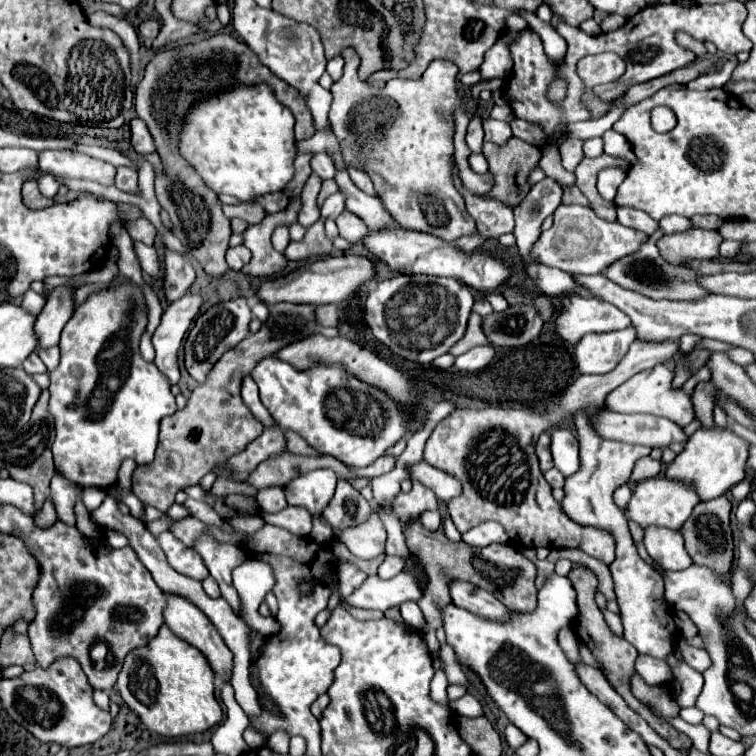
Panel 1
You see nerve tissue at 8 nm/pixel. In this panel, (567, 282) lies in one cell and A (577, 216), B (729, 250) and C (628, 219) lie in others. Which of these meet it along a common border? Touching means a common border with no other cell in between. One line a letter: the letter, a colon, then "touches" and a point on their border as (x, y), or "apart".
A: touches (552, 267)
B: apart
C: apart

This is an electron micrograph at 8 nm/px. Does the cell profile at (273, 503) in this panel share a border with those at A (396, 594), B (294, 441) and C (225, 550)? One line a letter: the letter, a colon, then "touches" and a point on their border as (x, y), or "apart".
A: apart
B: apart
C: apart

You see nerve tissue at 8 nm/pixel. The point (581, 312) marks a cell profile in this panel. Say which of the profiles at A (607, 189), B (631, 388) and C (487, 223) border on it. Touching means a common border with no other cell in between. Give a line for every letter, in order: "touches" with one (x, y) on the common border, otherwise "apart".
A: apart
B: apart
C: apart

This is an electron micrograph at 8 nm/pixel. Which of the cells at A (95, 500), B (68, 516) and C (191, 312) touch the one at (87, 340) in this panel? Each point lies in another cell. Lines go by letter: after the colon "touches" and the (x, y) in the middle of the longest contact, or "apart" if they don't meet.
A: touches (83, 500)
B: touches (76, 494)
C: touches (161, 372)

